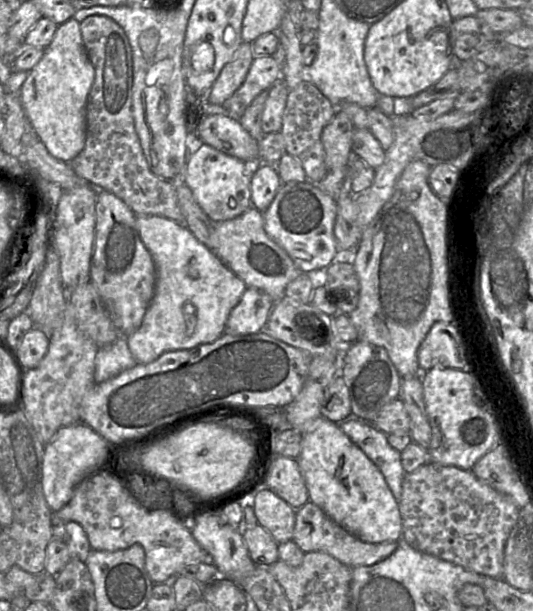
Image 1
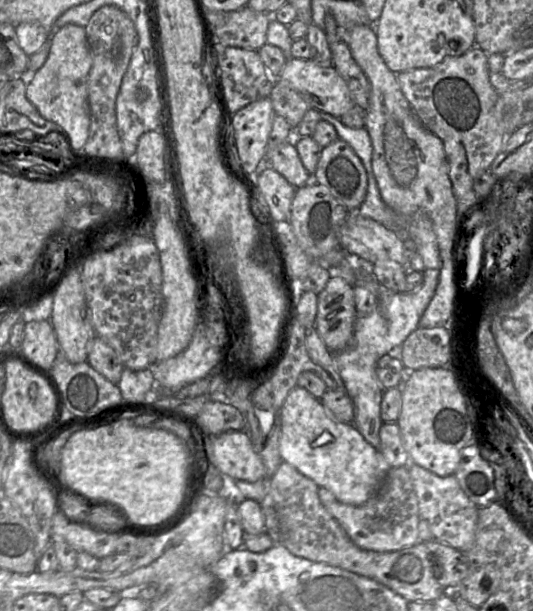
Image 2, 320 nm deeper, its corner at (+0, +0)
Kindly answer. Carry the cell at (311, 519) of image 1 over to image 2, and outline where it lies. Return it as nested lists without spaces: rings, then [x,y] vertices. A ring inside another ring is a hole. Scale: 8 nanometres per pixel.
[[[408,466],[391,467],[378,492],[360,506],[339,502],[323,487],[319,488],[318,496],[322,505],[339,523],[351,541],[362,550],[392,552],[411,547],[418,542],[420,515]]]

